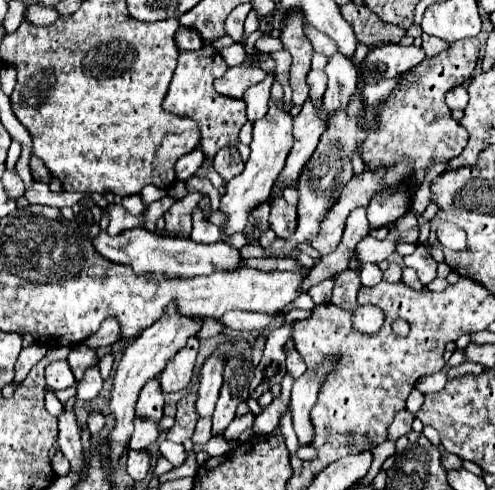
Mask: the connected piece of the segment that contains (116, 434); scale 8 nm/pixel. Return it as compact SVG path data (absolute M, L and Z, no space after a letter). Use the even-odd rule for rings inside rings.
M173 306L167 308L165 316L151 324L147 330L141 332L139 338L135 338L135 342L131 342L131 346L127 346L127 350L123 352L117 370L115 370L115 378L113 378L113 388L109 394L109 410L115 418L115 426L109 432L107 440L103 440L103 458L107 462L107 466L111 468L111 472L117 470L121 456L125 454L125 450L129 450L129 438L133 434L133 416L135 416L135 402L139 396L139 390L153 378L157 378L165 364L177 354L179 348L185 346L189 336L197 334L197 324L193 324L193 318L187 316L177 316L177 310Z

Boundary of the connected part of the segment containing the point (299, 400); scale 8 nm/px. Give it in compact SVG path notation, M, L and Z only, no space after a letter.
M333 362L325 364L321 372L305 372L301 378L295 380L291 390L291 416L293 416L293 428L299 440L299 446L309 446L315 438L315 426L311 424L311 408L317 402L317 394L321 388L321 380L325 378L325 372L333 368Z

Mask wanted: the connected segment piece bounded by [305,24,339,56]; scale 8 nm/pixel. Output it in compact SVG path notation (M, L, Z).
M305 24L305 34L309 36L309 40L311 40L315 52L321 52L321 54L327 54L327 56L333 56L333 54L339 52L339 50L337 50L337 44L335 44L329 36L317 32L313 26Z

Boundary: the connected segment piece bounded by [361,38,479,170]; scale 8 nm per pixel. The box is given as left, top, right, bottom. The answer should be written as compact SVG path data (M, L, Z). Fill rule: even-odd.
M465 38L451 44L449 50L425 58L417 68L401 80L401 88L393 92L393 98L385 102L385 108L377 112L379 132L369 134L363 144L361 158L371 166L379 166L383 162L395 164L403 154L413 160L415 170L425 168L431 160L451 160L455 158L469 142L469 132L451 116L451 108L445 104L445 94L465 84L477 66L479 60L479 40Z

